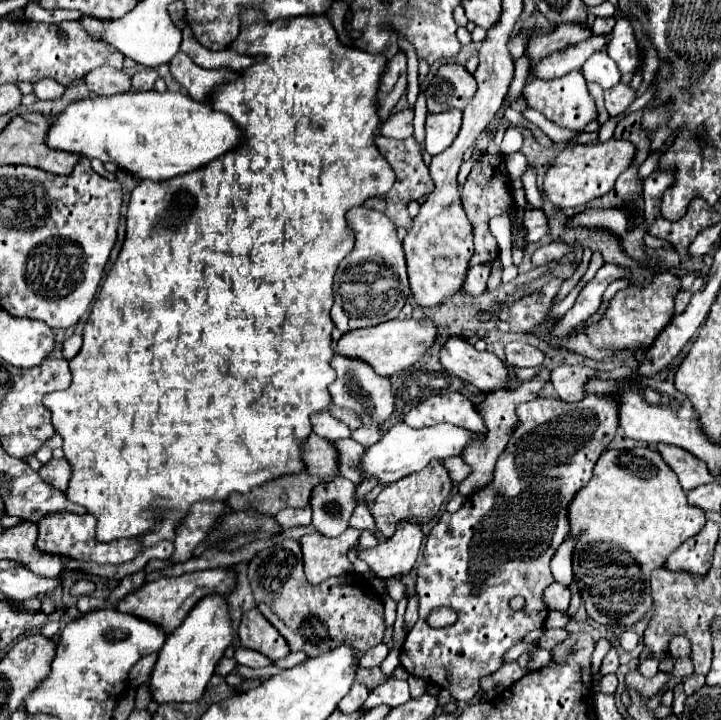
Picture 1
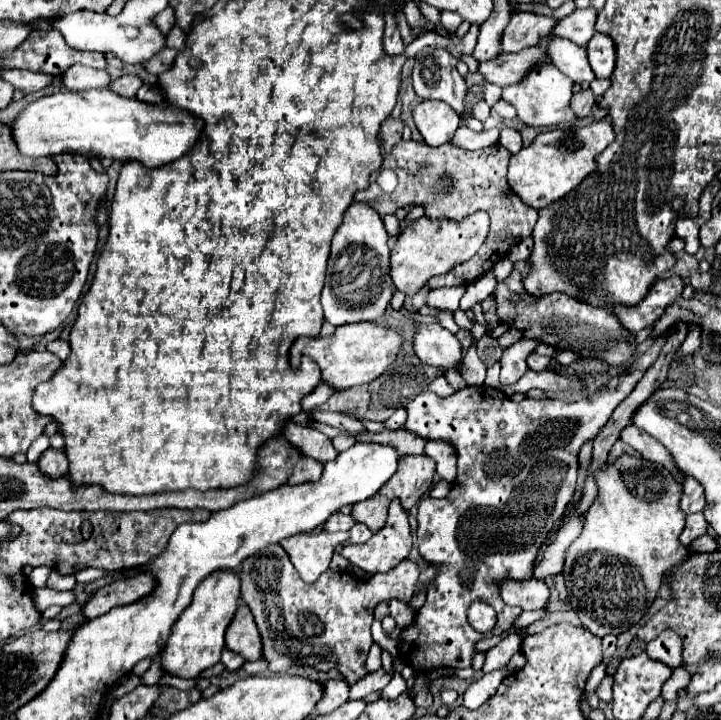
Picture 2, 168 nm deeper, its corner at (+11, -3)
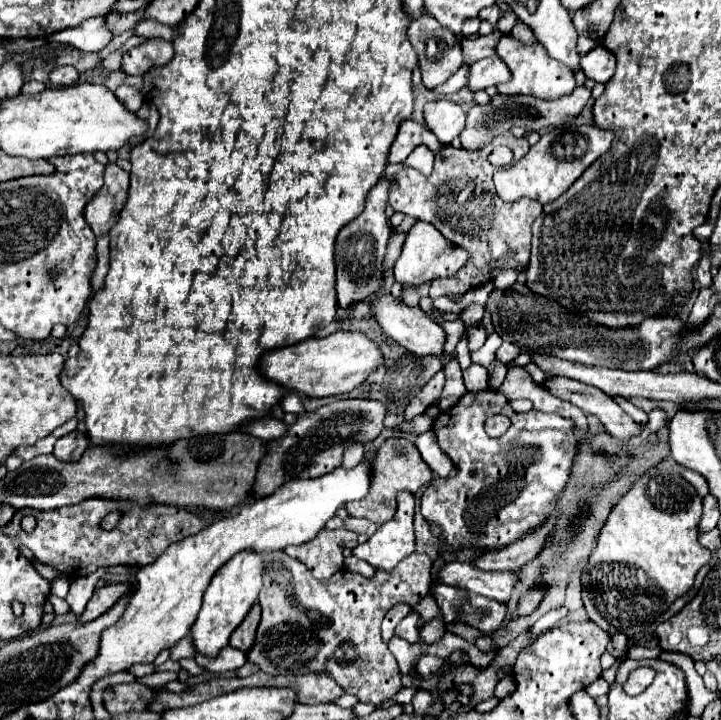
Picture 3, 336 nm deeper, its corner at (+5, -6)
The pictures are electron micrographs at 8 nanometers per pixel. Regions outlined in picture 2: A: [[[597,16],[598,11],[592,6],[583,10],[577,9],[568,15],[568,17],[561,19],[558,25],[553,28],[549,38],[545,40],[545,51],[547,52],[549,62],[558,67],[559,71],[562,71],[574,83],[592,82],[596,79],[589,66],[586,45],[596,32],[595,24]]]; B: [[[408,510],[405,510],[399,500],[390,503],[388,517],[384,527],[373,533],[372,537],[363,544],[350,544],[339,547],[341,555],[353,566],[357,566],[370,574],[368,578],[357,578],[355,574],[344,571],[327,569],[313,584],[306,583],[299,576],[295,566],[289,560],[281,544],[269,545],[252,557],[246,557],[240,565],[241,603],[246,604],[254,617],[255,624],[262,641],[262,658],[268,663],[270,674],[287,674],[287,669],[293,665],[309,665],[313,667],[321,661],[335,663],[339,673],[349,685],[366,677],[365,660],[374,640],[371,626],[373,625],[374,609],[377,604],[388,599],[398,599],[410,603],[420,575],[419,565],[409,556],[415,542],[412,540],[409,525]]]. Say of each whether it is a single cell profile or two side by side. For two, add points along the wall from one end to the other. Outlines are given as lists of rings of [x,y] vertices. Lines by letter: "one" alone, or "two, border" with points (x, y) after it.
A: two, border (551, 35), (562, 36), (576, 44), (585, 46)
B: two, border (406, 559), (401, 560), (387, 571), (375, 572), (370, 575)

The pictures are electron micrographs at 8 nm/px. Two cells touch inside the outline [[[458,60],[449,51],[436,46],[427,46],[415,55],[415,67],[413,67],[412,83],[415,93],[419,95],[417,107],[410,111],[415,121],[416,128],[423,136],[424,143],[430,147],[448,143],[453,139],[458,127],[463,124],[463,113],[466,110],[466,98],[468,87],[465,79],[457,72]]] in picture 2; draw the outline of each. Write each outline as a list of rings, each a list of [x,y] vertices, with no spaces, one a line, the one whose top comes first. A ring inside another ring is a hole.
[[[427,46],[415,55],[412,83],[419,100],[443,101],[461,115],[467,113],[468,87],[457,72],[458,60],[449,51]]]
[[[419,100],[415,110],[410,111],[416,128],[423,136],[424,143],[430,147],[448,143],[453,139],[458,127],[463,124],[463,116],[459,116],[453,108],[438,100]]]

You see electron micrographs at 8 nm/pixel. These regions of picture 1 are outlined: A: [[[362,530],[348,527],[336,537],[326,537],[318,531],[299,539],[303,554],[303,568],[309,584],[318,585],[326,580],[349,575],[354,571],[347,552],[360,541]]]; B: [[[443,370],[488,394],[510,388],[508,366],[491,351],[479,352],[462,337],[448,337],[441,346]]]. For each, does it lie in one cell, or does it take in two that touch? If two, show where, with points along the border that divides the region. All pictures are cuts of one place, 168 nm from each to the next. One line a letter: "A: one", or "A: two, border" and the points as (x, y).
A: one
B: one

